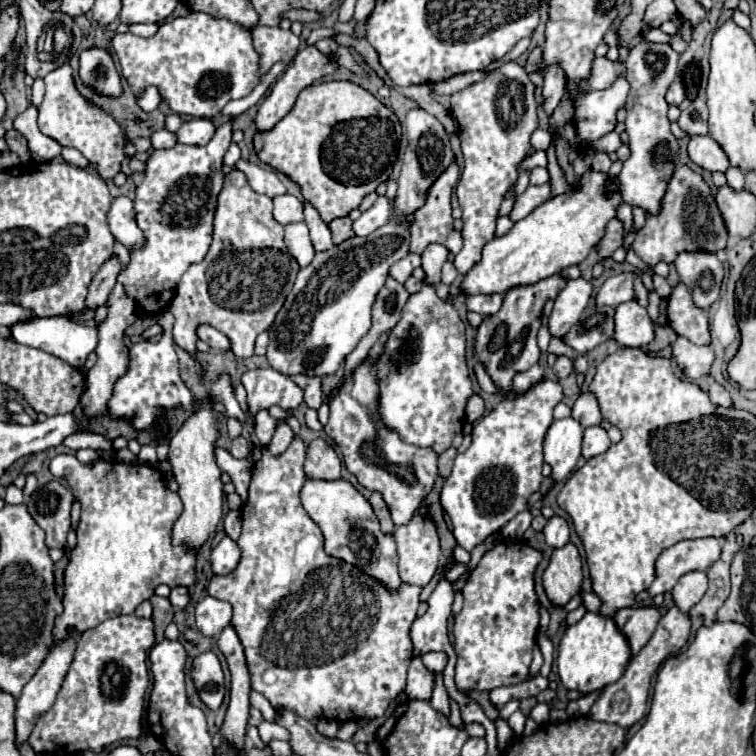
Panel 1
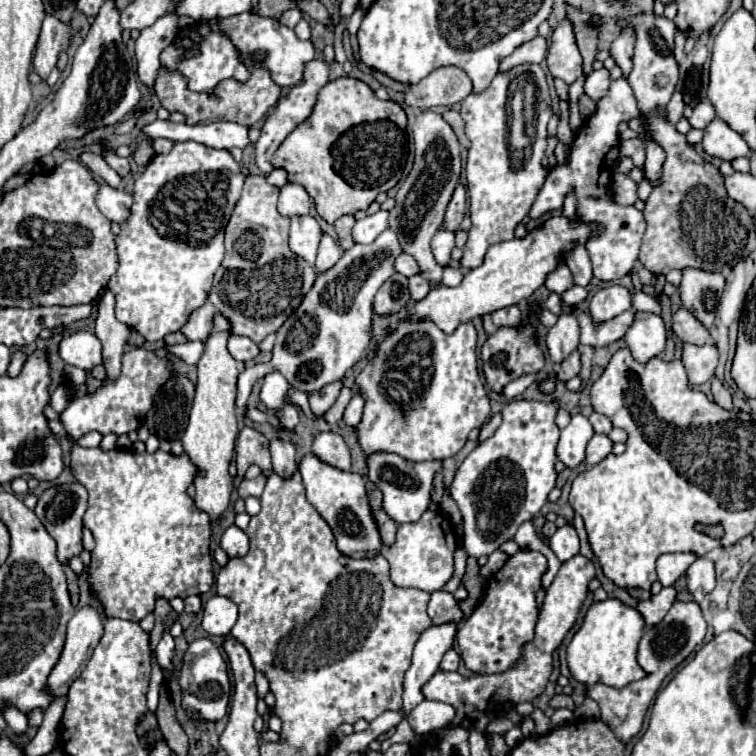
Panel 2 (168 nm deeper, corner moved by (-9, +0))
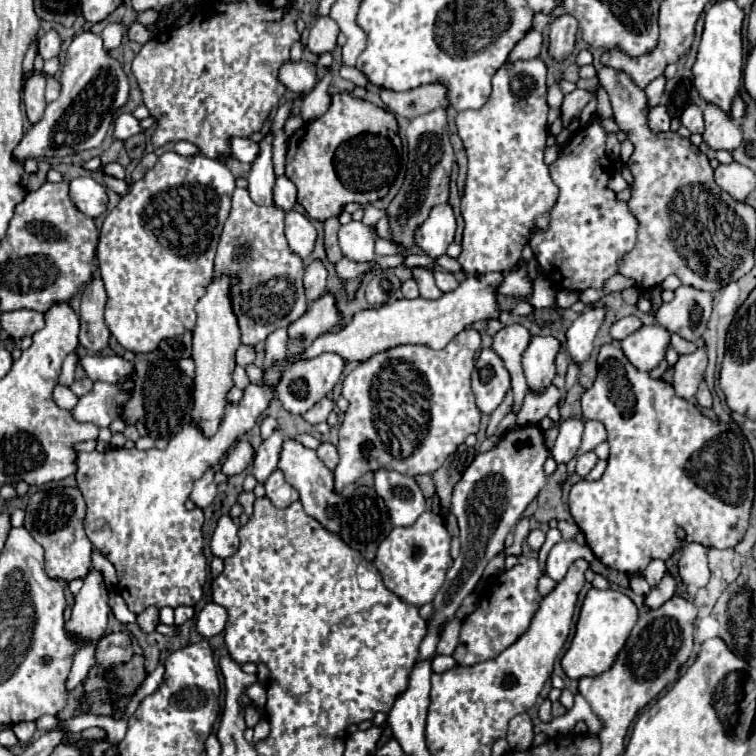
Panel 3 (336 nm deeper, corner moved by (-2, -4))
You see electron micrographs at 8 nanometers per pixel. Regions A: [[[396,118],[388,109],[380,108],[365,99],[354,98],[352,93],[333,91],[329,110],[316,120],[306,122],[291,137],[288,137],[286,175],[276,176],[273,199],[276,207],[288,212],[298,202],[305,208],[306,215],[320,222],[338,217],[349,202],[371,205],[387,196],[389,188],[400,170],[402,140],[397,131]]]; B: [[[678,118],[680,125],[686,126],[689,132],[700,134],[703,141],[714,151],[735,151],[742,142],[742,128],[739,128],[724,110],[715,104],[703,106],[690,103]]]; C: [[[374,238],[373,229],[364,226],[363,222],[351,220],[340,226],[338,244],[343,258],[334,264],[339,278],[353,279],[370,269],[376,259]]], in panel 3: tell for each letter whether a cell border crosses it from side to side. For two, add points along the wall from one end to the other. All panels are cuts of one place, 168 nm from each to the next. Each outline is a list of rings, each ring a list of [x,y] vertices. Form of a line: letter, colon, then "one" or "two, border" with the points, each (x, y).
A: two, border (286, 175), (296, 187), (297, 201)
B: two, border (703, 106), (704, 129), (702, 134)
C: two, border (343, 257), (361, 263), (371, 263)

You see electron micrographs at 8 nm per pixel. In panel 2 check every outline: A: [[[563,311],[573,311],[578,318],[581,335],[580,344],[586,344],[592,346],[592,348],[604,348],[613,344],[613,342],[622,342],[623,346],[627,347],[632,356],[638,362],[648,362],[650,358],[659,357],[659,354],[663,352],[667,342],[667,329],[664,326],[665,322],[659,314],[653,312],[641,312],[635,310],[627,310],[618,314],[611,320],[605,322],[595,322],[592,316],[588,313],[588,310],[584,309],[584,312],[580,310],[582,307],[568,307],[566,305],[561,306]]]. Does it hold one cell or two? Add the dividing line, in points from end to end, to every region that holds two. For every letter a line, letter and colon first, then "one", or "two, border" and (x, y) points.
A: two, border (634, 310), (633, 319), (625, 331), (621, 339), (622, 341)

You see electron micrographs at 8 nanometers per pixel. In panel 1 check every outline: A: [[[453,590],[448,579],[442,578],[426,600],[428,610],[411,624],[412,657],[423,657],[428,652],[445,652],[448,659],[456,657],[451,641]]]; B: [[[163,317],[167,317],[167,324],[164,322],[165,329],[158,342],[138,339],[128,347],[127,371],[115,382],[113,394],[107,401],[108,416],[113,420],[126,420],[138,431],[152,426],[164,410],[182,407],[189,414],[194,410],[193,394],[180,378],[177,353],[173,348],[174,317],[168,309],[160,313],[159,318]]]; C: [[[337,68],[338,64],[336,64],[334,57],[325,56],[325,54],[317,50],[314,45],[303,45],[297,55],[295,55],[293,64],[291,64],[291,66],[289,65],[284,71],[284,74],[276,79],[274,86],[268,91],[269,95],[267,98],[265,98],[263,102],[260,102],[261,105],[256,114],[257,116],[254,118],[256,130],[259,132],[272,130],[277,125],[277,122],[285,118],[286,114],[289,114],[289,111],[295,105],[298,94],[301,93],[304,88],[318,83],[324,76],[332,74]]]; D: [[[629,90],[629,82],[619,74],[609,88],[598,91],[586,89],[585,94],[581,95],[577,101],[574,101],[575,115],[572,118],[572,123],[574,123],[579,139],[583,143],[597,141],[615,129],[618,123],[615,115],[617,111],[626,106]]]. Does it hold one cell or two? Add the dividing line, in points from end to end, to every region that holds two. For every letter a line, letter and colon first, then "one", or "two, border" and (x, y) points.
A: one
B: one
C: one
D: one

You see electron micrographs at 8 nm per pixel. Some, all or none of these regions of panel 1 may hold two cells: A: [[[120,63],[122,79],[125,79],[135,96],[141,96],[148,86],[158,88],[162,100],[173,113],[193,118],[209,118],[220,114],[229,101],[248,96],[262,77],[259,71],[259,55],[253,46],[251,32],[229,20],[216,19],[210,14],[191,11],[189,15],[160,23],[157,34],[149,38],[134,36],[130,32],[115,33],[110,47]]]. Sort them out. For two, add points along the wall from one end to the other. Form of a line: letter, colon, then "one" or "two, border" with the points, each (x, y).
A: one

